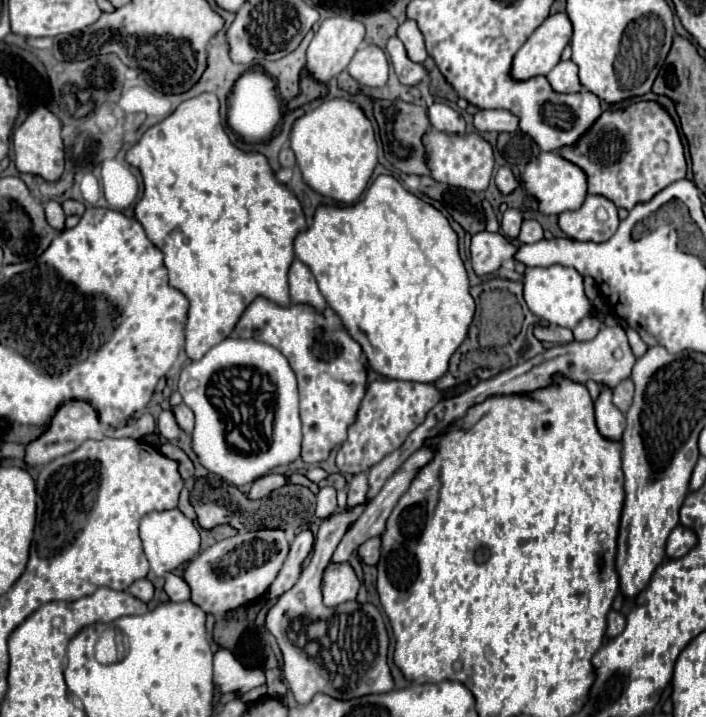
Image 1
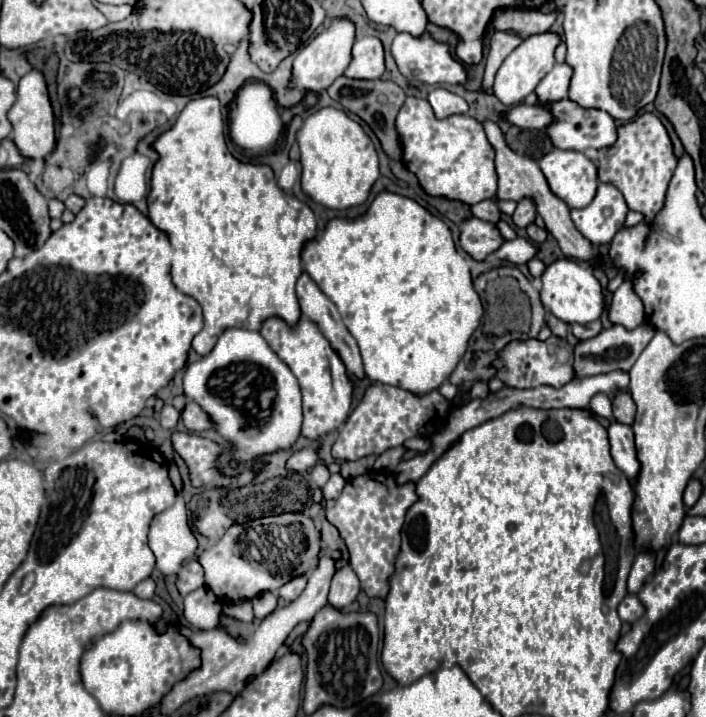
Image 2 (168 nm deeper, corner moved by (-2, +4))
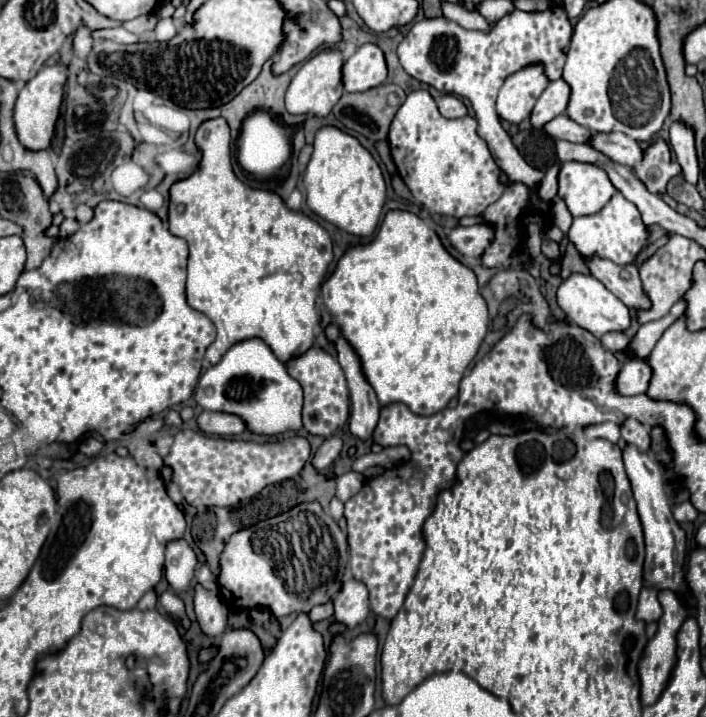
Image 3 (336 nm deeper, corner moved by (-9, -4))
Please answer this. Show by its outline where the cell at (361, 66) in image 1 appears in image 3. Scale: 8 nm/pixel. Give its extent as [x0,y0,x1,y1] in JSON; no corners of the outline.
[343,44,387,92]

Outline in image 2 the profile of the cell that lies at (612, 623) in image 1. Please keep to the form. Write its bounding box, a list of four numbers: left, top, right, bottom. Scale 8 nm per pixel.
[618,594,644,622]

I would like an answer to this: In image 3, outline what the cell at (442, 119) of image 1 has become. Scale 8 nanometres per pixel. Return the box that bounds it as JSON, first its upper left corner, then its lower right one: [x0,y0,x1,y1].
[439,94,467,118]

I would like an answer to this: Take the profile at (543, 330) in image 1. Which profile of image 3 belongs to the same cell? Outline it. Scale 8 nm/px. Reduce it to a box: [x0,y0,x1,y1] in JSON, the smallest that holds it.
[599,332,629,352]

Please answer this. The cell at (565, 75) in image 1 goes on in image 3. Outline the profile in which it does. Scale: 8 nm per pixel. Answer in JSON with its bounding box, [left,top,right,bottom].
[531,78,571,128]

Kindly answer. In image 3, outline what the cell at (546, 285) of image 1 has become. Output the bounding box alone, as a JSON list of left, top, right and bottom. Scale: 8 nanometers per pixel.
[557,274,631,336]

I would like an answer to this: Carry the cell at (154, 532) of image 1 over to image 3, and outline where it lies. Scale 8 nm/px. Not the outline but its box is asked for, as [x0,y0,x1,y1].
[165,538,197,592]

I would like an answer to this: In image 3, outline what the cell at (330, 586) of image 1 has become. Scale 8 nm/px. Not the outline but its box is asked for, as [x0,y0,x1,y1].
[333,578,369,628]

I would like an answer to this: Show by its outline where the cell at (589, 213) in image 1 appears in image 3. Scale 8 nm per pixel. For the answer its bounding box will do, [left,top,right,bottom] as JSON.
[569,192,647,264]

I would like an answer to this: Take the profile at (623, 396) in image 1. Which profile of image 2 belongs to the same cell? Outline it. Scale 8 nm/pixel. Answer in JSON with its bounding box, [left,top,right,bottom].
[612,392,636,424]

